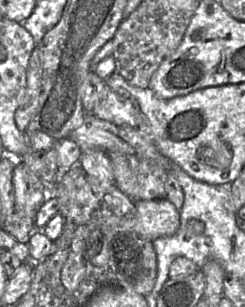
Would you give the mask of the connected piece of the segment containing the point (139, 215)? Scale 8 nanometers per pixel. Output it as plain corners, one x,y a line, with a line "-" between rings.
167,198
160,200
137,200
133,214
132,230
140,237
154,241
159,237
173,236
180,228
180,211

